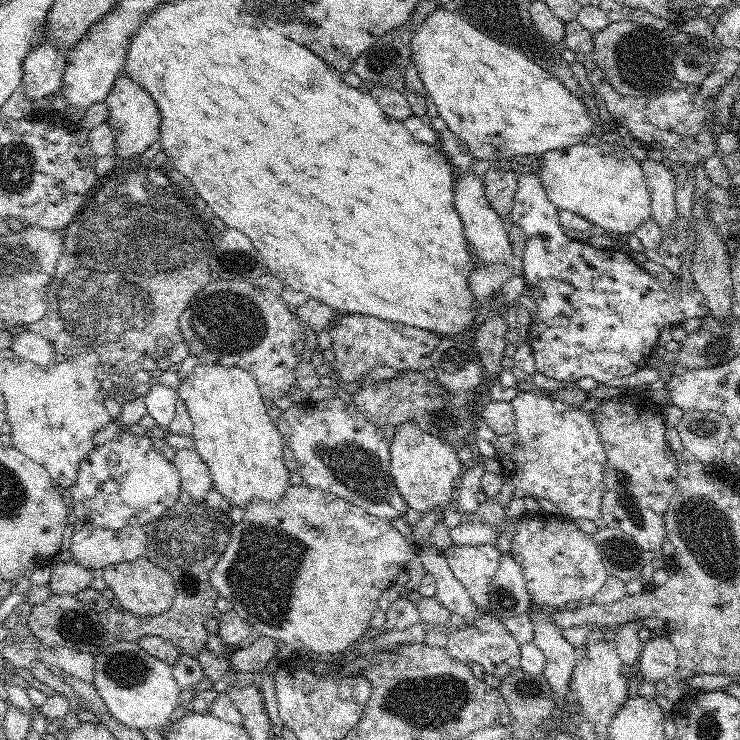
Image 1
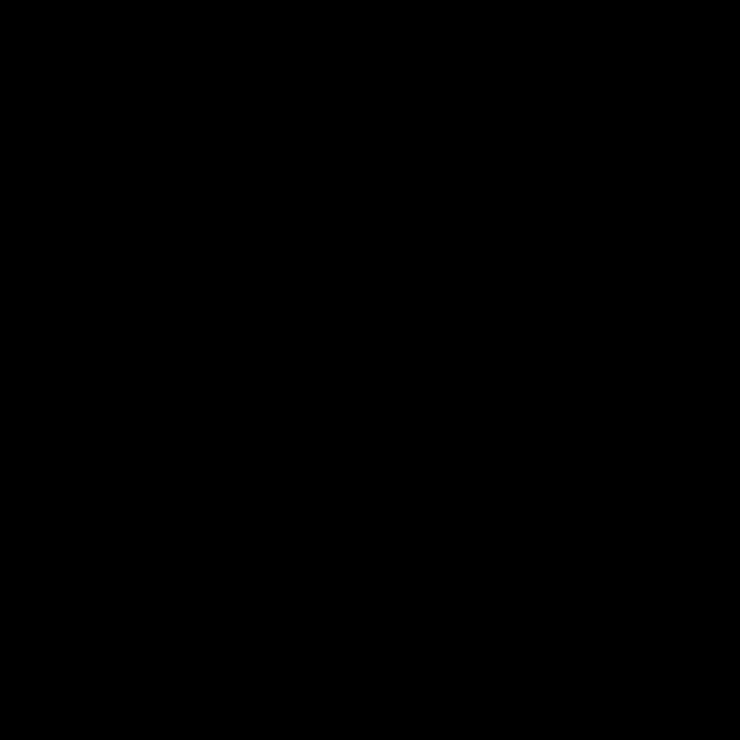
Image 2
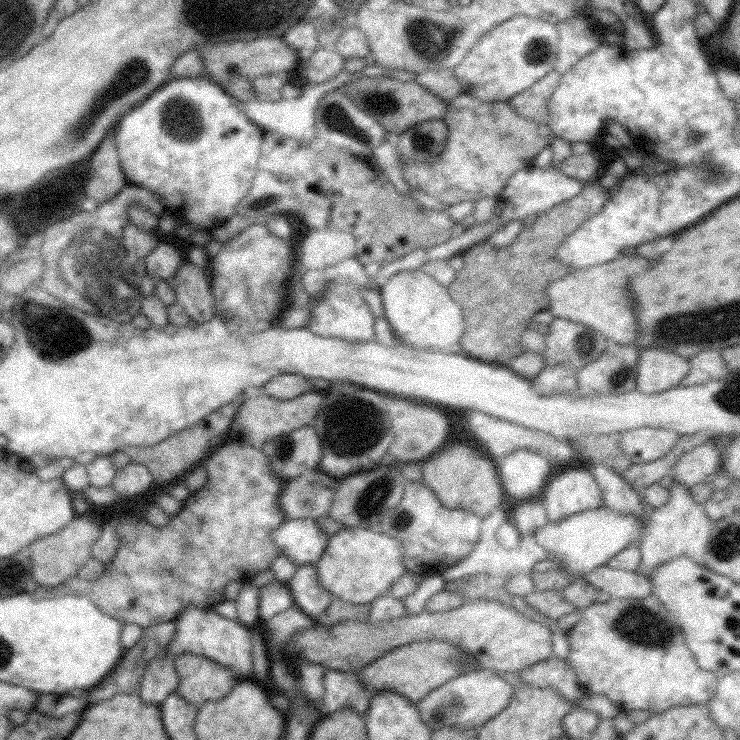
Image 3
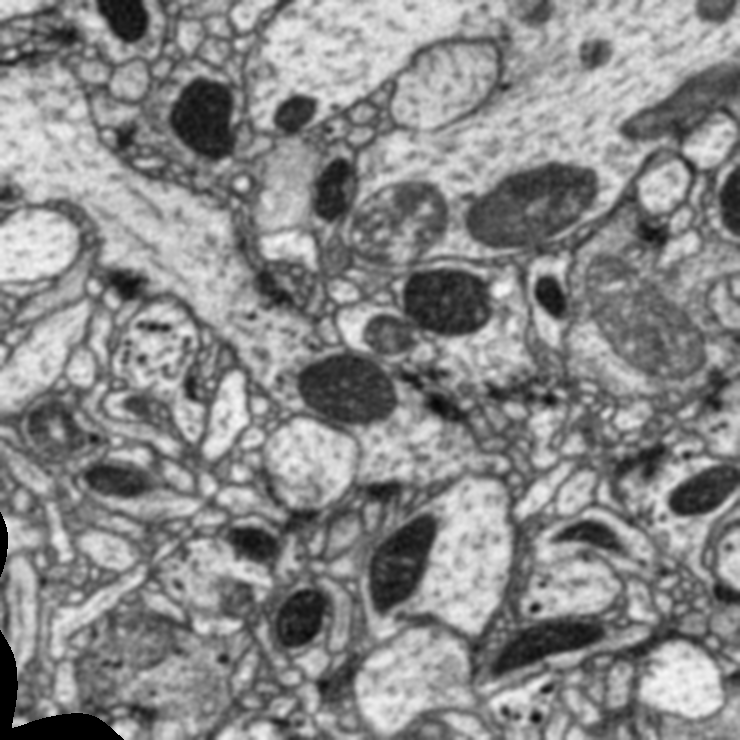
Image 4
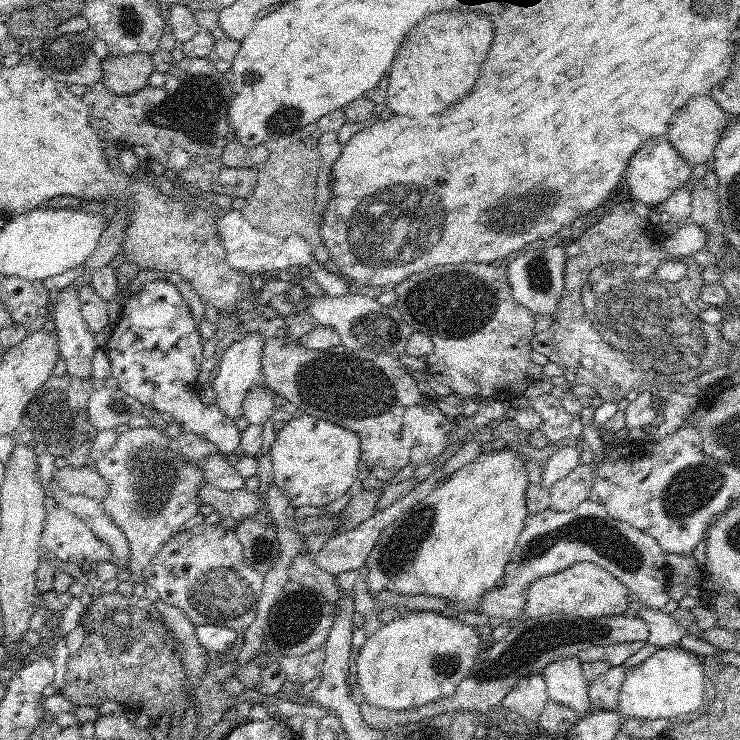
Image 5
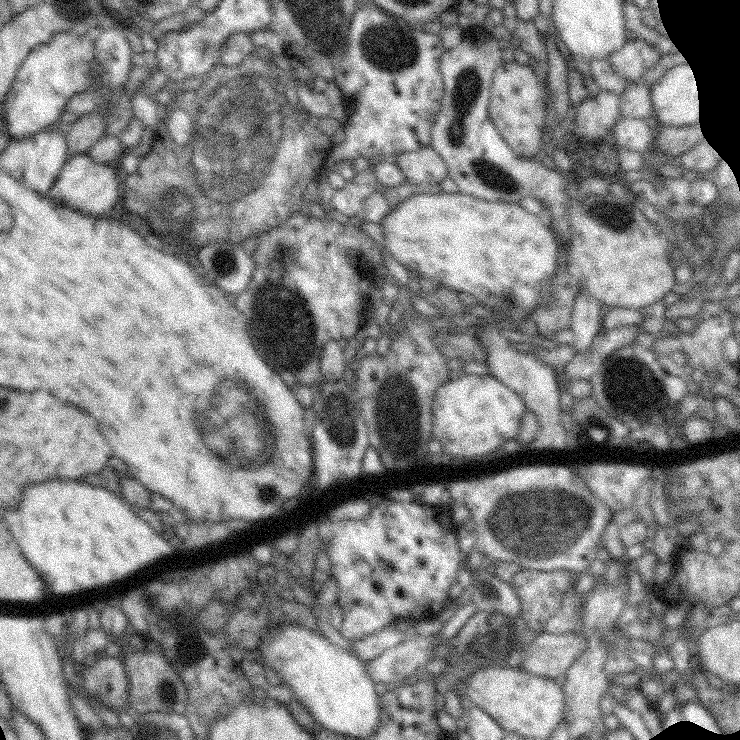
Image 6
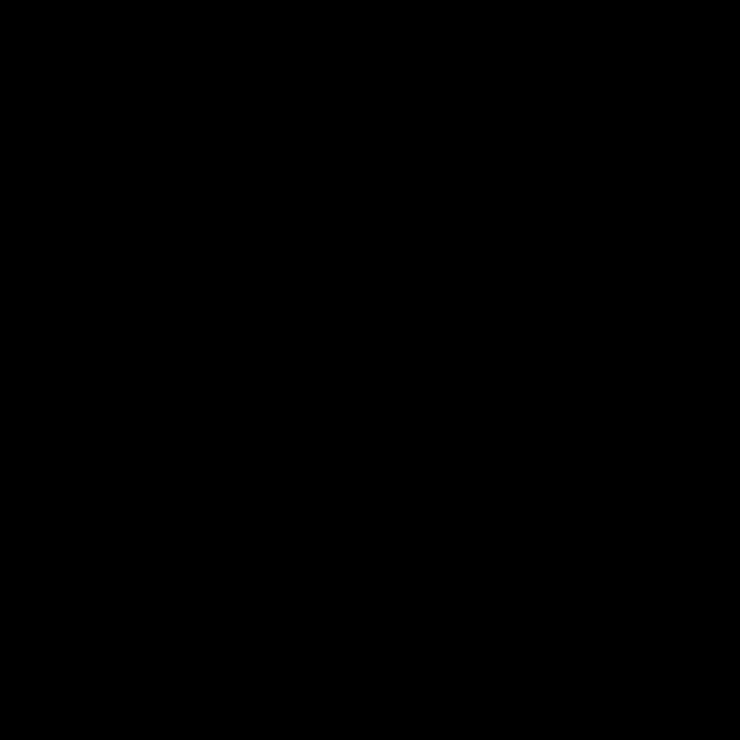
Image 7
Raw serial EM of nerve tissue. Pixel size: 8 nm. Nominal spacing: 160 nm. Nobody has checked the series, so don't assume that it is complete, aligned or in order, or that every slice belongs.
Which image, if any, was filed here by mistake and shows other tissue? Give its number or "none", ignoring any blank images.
3

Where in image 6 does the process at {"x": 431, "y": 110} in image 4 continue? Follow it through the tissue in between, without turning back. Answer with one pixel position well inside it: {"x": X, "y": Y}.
{"x": 18, "y": 438}

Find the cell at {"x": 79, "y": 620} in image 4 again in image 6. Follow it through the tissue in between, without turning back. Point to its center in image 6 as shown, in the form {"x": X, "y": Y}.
{"x": 538, "y": 513}

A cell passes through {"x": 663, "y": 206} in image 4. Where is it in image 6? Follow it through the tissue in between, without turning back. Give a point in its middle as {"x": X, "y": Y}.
{"x": 83, "y": 182}

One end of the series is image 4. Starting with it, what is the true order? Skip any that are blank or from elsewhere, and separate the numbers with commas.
4, 5, 6, 1

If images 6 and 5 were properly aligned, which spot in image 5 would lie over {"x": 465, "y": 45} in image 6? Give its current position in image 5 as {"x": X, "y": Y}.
{"x": 659, "y": 563}

